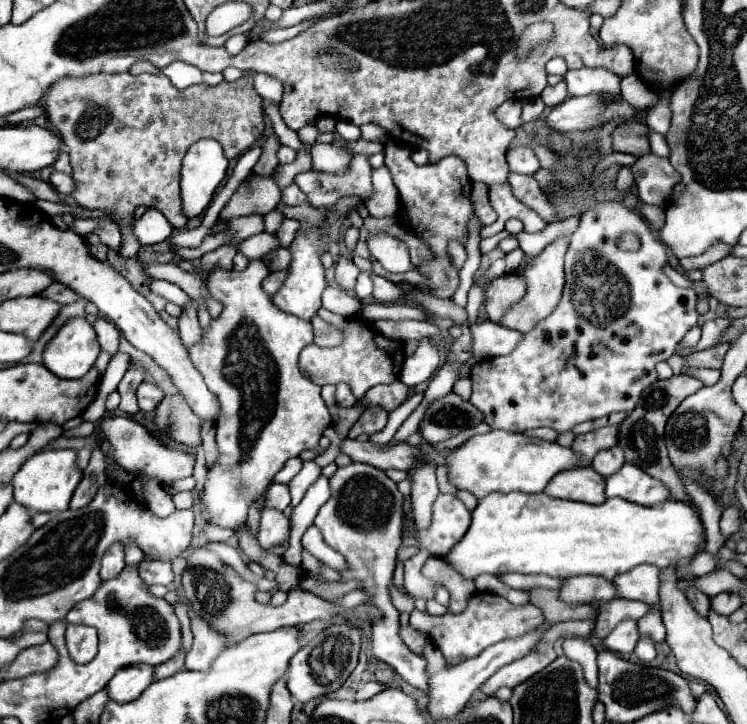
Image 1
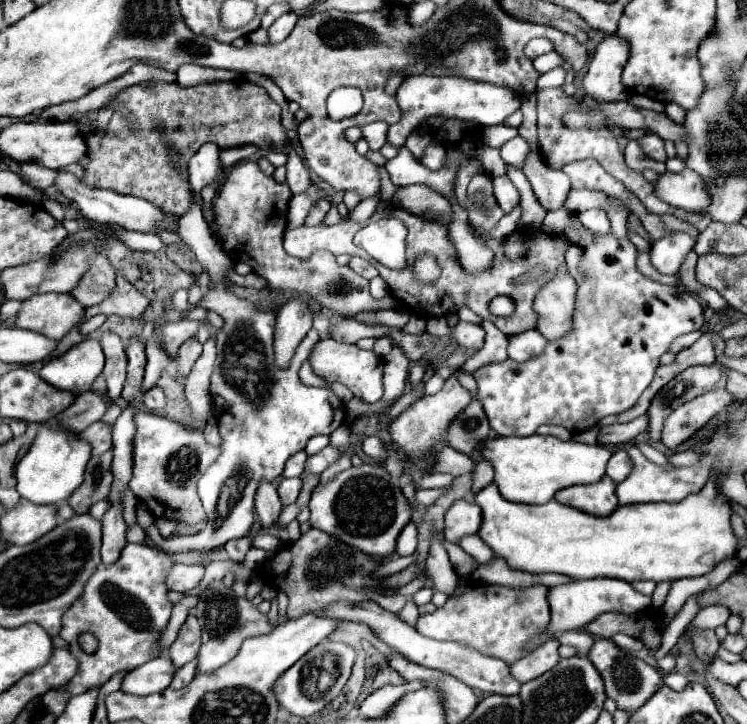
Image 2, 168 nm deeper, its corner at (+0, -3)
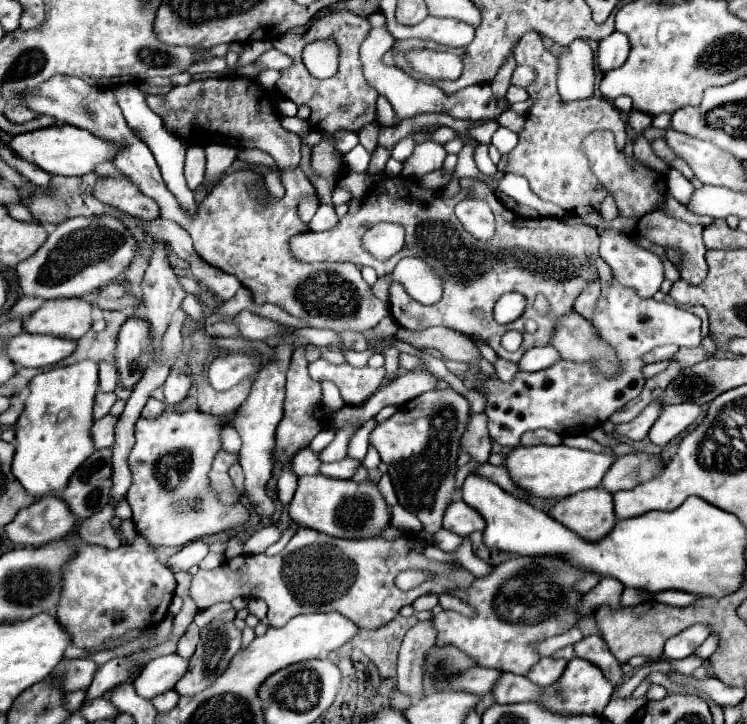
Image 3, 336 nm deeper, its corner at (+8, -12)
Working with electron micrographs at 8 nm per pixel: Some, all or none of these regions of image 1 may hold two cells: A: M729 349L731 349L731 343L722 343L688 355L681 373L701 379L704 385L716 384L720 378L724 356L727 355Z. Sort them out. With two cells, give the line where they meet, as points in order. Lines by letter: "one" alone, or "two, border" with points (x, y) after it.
A: two, border (686, 366), (703, 367), (719, 369)

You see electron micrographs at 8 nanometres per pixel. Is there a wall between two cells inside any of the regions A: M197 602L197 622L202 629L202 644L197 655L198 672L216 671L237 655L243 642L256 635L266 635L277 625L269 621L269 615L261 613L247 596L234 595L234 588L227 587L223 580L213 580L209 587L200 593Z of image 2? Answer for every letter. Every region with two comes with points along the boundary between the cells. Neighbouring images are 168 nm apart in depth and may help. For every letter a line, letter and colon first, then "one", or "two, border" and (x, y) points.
A: one

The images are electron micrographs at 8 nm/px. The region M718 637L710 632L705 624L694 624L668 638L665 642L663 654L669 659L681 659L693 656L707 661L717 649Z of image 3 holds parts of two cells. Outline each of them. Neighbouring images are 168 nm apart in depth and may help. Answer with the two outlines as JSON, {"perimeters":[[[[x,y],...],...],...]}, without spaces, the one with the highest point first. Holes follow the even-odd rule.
{"perimeters":[[[[694,624],[693,627],[686,628],[672,638],[668,638],[664,645],[663,654],[669,659],[687,658],[696,648],[700,647],[700,644],[703,644],[703,641],[711,633],[705,624]]],[[[711,633],[711,635],[703,641],[703,644],[700,644],[700,647],[696,648],[692,654],[697,658],[702,658],[704,661],[707,661],[709,656],[713,654],[714,649],[717,649],[717,644],[717,635]]]]}

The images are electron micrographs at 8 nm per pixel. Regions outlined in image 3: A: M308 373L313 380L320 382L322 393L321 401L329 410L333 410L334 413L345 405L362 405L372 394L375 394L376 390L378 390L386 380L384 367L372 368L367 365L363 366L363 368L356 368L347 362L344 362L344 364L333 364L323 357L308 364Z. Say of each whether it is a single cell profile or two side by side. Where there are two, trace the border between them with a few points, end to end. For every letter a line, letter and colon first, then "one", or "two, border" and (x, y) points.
A: two, border (320, 383), (324, 379), (330, 380), (338, 389), (342, 400), (346, 404)

